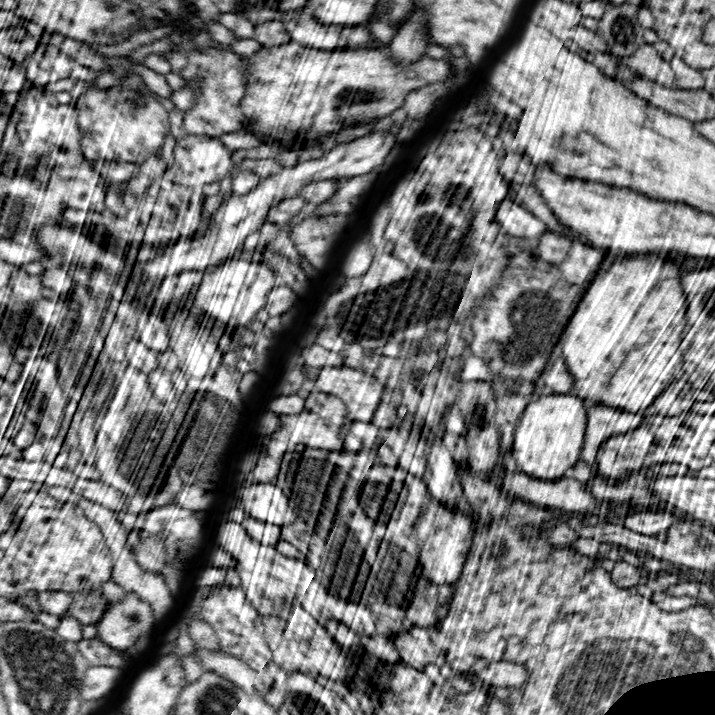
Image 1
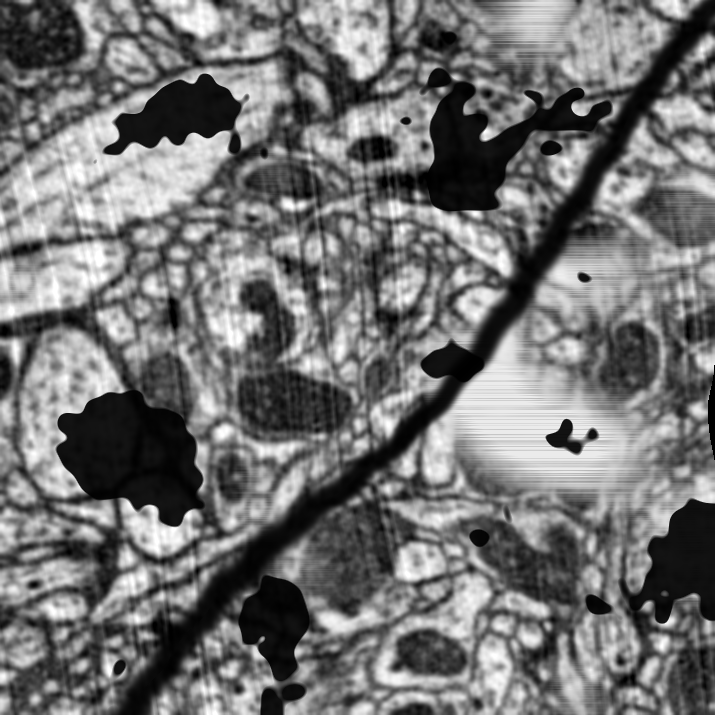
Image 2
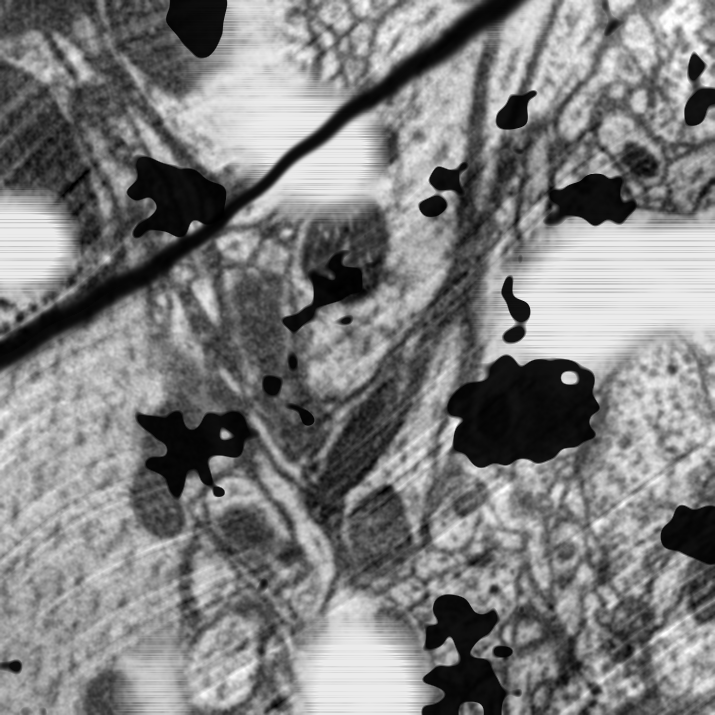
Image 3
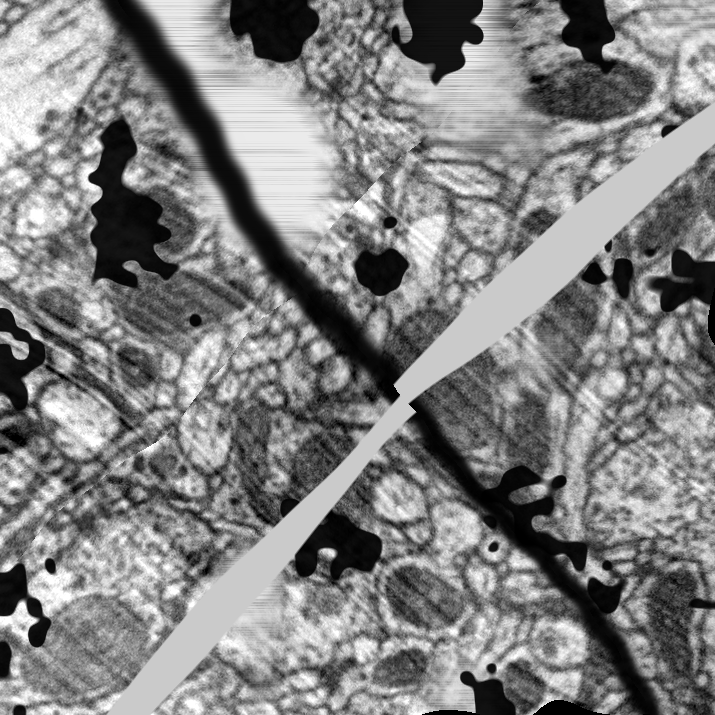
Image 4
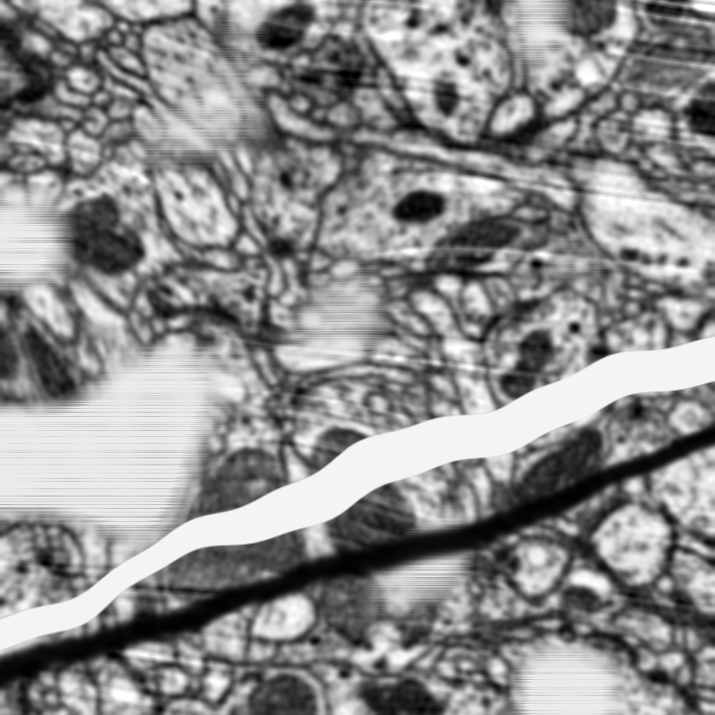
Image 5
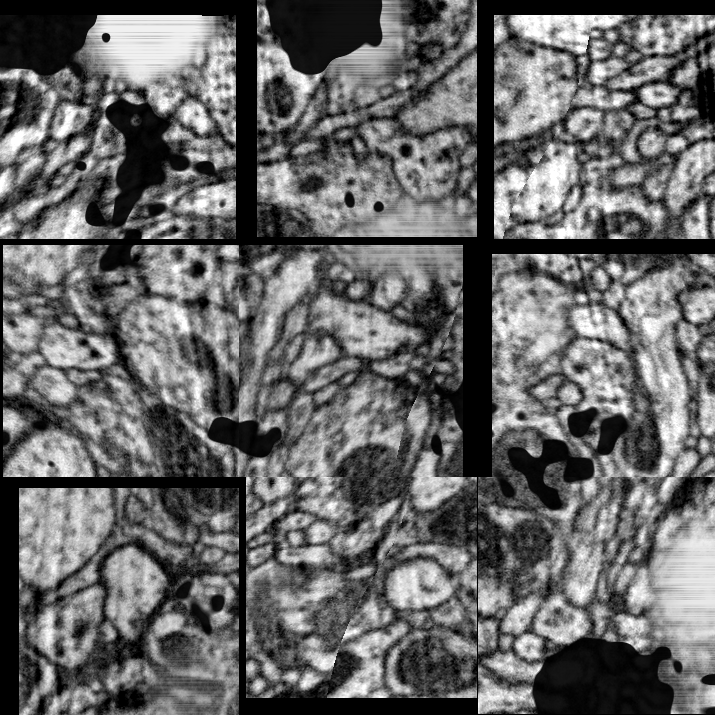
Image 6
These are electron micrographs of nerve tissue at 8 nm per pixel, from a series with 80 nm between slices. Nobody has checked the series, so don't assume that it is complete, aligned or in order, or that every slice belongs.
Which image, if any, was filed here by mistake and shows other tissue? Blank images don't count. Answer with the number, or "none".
3

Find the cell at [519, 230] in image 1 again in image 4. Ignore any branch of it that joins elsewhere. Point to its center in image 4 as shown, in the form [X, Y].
[36, 217]

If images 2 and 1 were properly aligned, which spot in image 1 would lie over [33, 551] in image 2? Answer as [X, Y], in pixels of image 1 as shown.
[672, 459]

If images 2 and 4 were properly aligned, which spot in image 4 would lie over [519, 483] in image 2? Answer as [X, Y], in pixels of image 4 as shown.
[459, 440]

